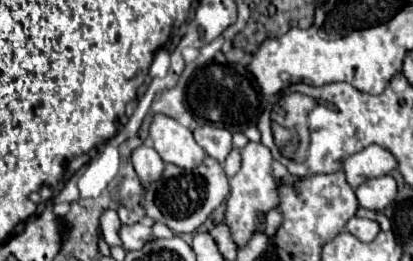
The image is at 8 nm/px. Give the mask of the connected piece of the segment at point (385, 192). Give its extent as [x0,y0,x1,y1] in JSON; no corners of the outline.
[355,177,397,211]

